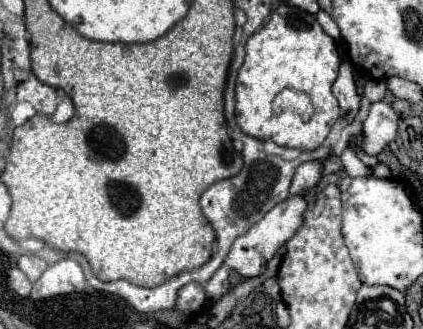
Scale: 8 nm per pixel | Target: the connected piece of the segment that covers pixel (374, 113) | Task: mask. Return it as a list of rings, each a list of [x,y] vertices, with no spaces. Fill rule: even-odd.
[[[384,100],[374,102],[370,106],[368,118],[364,120],[364,152],[368,154],[378,154],[382,148],[396,138],[396,128],[398,128],[398,116],[392,110],[390,104]]]

